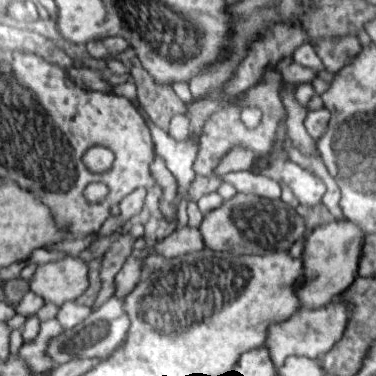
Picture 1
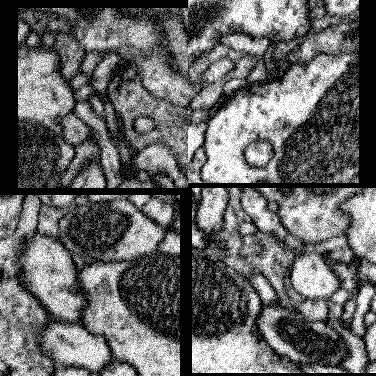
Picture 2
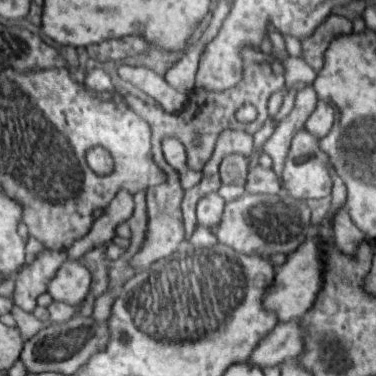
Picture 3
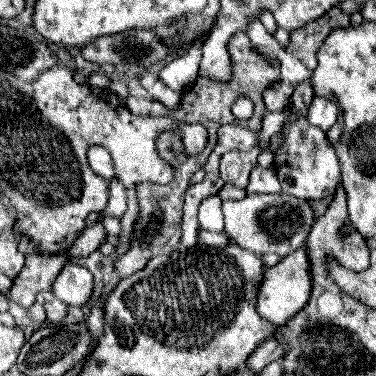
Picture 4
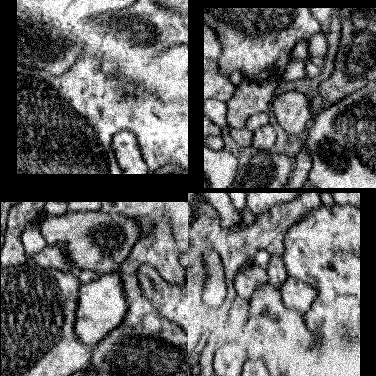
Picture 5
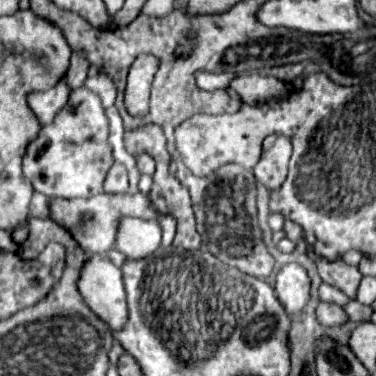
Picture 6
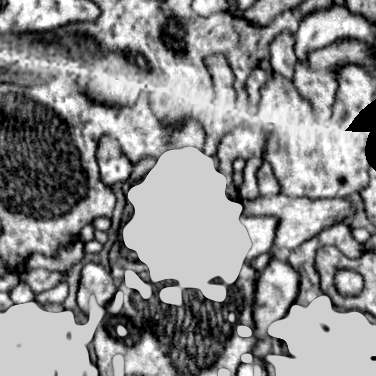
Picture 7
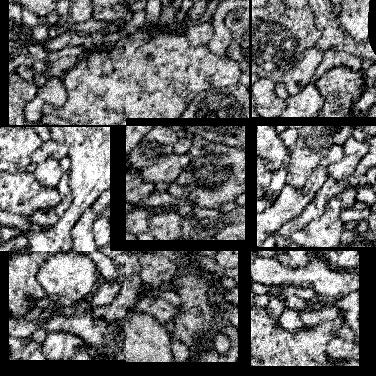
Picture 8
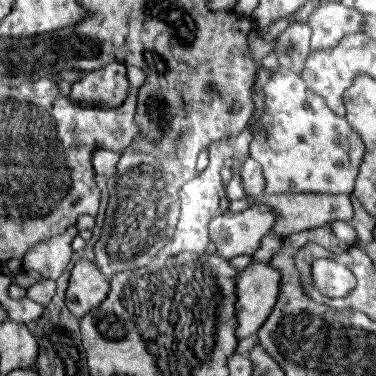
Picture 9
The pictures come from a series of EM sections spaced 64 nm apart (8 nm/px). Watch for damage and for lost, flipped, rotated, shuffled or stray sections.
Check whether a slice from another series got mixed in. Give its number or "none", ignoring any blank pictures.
8

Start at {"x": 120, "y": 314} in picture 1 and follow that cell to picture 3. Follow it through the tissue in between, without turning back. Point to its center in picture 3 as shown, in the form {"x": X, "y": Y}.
{"x": 66, "y": 348}

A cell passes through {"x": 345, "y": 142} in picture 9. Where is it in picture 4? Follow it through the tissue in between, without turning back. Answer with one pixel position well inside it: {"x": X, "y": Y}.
{"x": 308, "y": 167}

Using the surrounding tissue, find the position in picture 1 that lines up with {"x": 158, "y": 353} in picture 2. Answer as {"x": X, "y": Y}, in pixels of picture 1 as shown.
{"x": 209, "y": 346}

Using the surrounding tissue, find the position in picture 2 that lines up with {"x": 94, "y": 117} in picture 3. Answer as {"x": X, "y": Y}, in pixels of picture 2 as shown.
{"x": 264, "y": 112}

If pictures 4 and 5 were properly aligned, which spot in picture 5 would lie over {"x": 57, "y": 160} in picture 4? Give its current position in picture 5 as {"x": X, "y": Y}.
{"x": 83, "y": 150}

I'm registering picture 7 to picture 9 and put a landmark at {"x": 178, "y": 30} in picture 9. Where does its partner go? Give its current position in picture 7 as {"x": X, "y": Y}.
{"x": 167, "y": 28}

